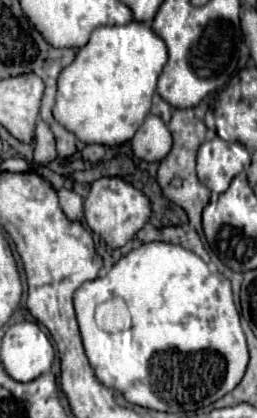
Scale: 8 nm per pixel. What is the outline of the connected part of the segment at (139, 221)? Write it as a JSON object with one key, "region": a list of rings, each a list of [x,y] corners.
{"region":[[[100,178],[92,182],[90,194],[84,202],[84,218],[88,226],[92,232],[100,234],[110,248],[122,248],[126,242],[130,242],[148,224],[150,214],[150,200],[144,196],[144,192],[136,190],[122,178]]]}

